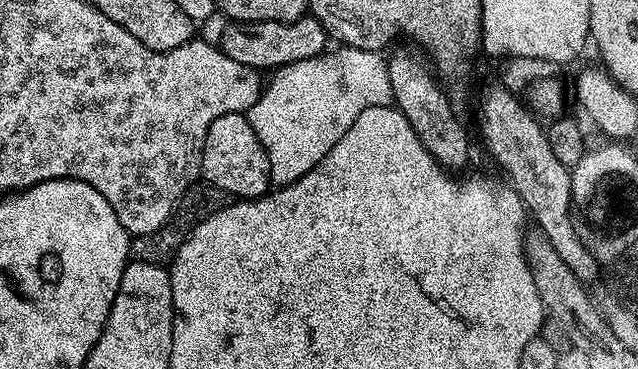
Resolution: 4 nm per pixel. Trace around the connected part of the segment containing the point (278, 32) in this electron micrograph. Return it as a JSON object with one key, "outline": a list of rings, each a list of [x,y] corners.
{"outline":[[[304,17],[292,23],[253,21],[252,23],[232,22],[227,26],[231,27],[223,31],[222,51],[233,57],[233,61],[256,69],[264,69],[263,67],[278,69],[290,63],[312,59],[324,54],[329,47],[327,30],[314,17]]]}

